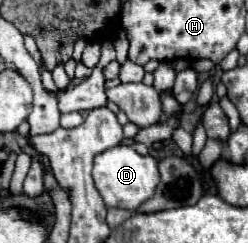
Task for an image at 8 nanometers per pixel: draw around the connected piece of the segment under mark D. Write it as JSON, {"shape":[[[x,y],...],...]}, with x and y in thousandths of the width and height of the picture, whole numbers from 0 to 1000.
{"shape":[[[480,597],[383,646],[375,737],[431,852],[488,852],[488,860],[552,868],[593,819],[617,811],[641,761],[641,654],[617,638],[560,638],[520,597]]]}

